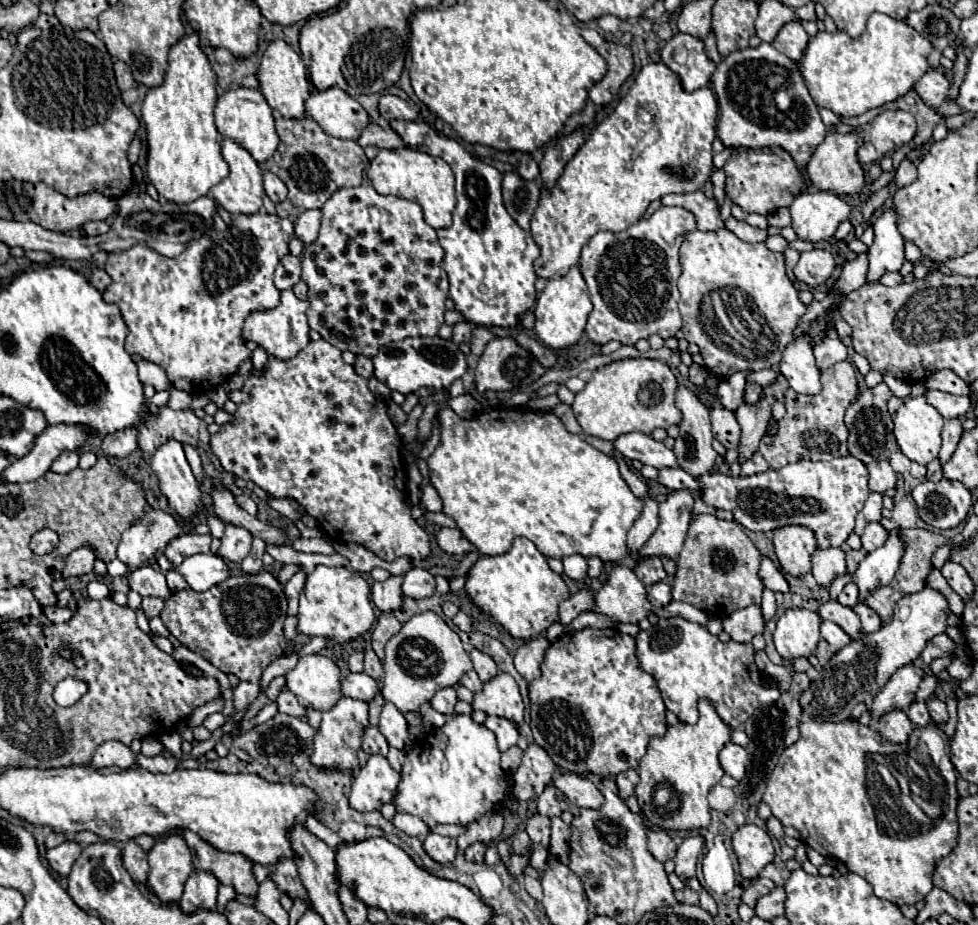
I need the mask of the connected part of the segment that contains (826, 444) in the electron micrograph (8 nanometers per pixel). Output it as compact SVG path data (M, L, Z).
M844 360L820 372L822 390L814 396L798 394L792 388L784 392L786 416L778 422L776 436L764 436L760 442L760 454L770 468L778 470L798 460L832 460L848 456L848 428L844 424L844 412L858 398L858 376L852 362Z

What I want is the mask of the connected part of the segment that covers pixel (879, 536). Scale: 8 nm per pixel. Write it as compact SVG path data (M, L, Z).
M878 522L868 524L862 534L862 548L866 552L872 552L872 550L880 548L884 542L886 542L886 530Z

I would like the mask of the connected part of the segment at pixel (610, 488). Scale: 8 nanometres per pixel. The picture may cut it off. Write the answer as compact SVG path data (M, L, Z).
M500 406L500 408L496 408L496 412L484 410L478 416L466 420L466 418L460 418L452 408L444 408L434 416L434 426L440 428L440 442L438 442L436 450L426 460L428 468L430 468L430 474L428 474L430 484L436 488L436 492L442 498L442 506L444 506L442 512L456 520L462 534L480 550L480 554L498 556L502 552L508 552L512 540L518 538L518 536L526 536L528 540L532 540L536 544L536 548L546 558L564 558L564 556L570 556L570 554L582 554L584 558L598 556L604 562L616 562L616 560L622 560L628 554L626 534L628 534L630 526L640 518L642 500L638 500L632 494L632 490L628 488L628 484L624 482L624 478L622 478L622 474L618 470L618 462L612 456L608 456L608 454L592 448L590 444L586 444L582 440L582 436L576 436L576 434L568 432L566 426L562 424L562 420L554 412L536 412L536 410L530 410L530 408Z

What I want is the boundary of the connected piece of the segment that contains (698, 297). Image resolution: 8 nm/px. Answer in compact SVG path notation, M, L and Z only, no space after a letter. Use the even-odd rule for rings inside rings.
M720 228L714 232L688 232L680 246L680 260L682 274L678 278L678 290L682 332L688 342L694 342L700 348L704 366L720 376L740 370L776 368L782 360L782 348L790 342L798 316L806 312L806 306L798 298L798 290L786 276L784 254L768 250L764 242L748 244L730 230Z

